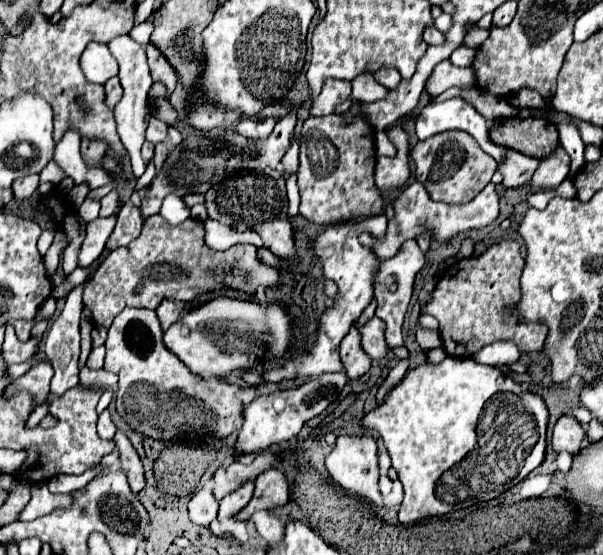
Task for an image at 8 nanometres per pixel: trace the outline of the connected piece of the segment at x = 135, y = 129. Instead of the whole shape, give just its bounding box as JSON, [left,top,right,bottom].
[108,34,153,179]

